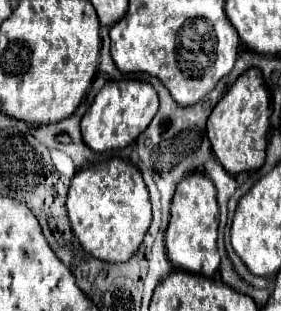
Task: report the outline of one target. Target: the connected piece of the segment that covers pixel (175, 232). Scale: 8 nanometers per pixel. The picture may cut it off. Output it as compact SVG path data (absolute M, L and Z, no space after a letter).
M204 173L186 175L172 197L170 223L166 229L166 251L168 259L176 269L186 269L188 273L198 273L204 277L212 277L220 265L216 233L218 233L218 203L216 189L210 177Z

